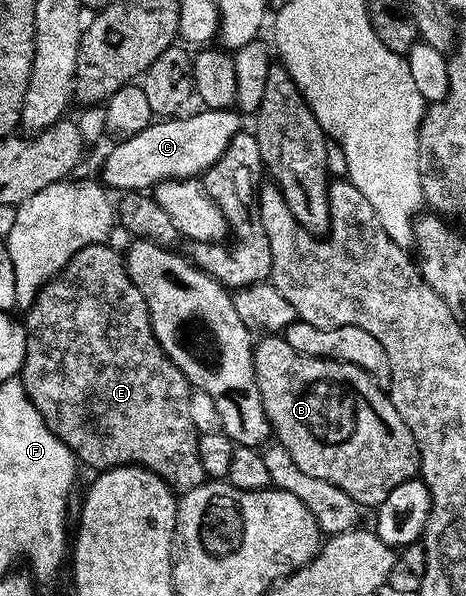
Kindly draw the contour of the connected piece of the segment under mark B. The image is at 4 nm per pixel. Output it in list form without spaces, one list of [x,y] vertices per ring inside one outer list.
[[[267,335],[262,339],[264,341],[260,345],[258,342],[254,346],[253,352],[255,355],[255,378],[261,391],[263,406],[271,421],[274,434],[277,436],[278,444],[283,445],[285,451],[289,451],[289,455],[293,455],[293,463],[297,463],[297,467],[301,467],[301,471],[305,471],[317,479],[325,479],[329,483],[333,483],[333,487],[341,487],[341,491],[345,491],[345,495],[353,498],[360,507],[379,506],[387,498],[389,491],[393,491],[393,487],[412,480],[420,472],[419,444],[415,441],[413,431],[407,426],[405,419],[401,419],[397,407],[393,407],[384,386],[376,381],[370,373],[366,373],[364,369],[353,363],[330,361],[328,357],[311,357],[307,353],[300,353],[298,349],[289,347],[286,336],[283,335]]]

